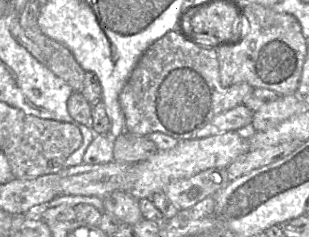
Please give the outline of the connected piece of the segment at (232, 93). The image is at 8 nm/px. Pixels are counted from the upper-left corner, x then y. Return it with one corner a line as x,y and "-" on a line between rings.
176,30
169,31
142,54
119,95
125,118
125,132
142,136
160,132
179,141
195,139
195,134
213,117
242,105
243,99
253,89
247,83
224,86
220,81
217,49
198,46
186,40

